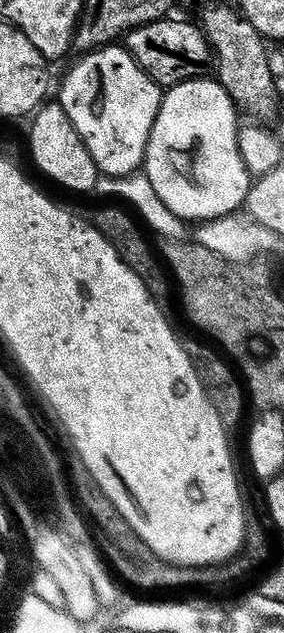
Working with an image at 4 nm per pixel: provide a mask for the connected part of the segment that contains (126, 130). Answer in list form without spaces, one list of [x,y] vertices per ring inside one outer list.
[[[116,43],[105,45],[102,49],[93,49],[75,59],[77,61],[69,67],[60,85],[58,104],[66,111],[70,123],[74,123],[74,131],[78,131],[86,151],[90,151],[97,170],[105,178],[129,177],[144,164],[148,136],[160,110],[161,86],[151,81],[128,50]]]

